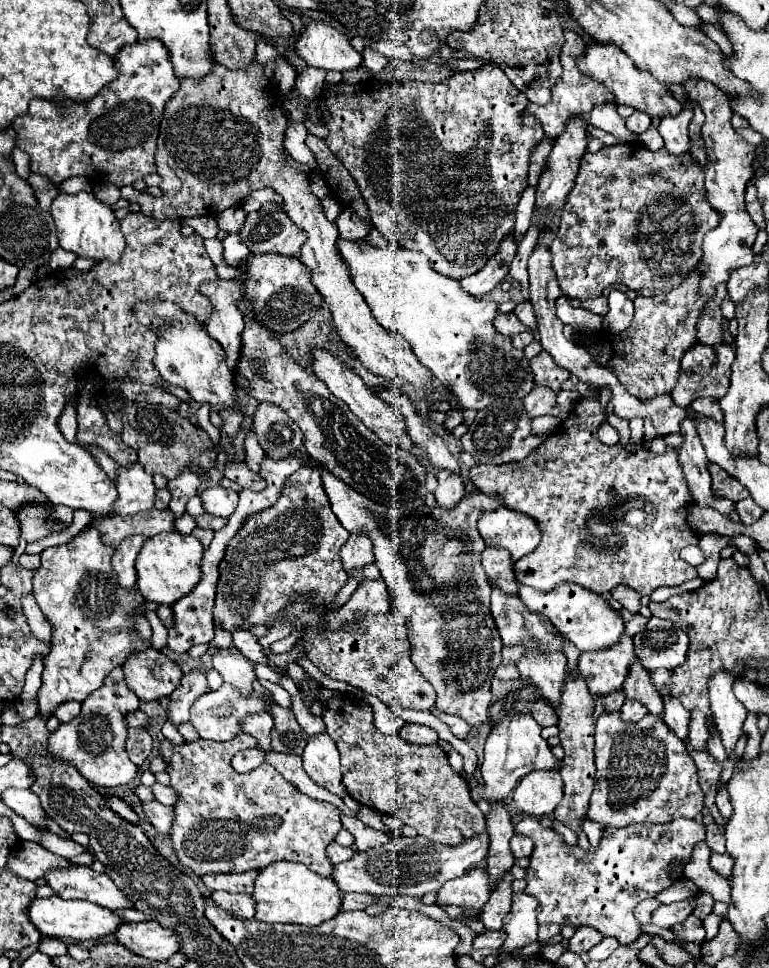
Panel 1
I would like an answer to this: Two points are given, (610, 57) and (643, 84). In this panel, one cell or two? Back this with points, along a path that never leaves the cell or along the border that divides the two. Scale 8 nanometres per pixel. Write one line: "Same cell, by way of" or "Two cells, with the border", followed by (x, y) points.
Same cell, by way of (622, 75)

